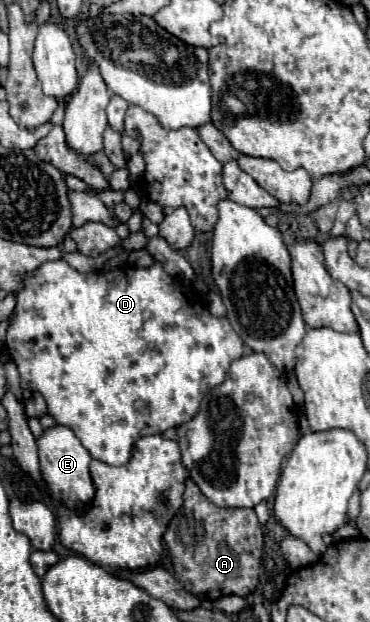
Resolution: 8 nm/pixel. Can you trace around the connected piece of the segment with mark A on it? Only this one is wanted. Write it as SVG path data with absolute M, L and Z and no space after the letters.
M188 477L184 505L172 517L164 541L172 555L174 573L186 591L196 597L240 595L248 597L262 573L264 535L254 509L224 509L208 501L198 485Z

